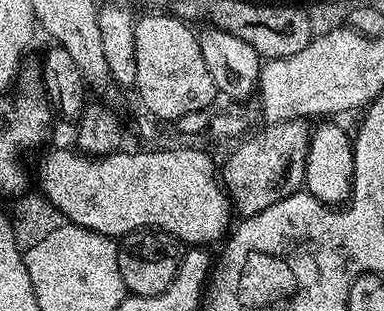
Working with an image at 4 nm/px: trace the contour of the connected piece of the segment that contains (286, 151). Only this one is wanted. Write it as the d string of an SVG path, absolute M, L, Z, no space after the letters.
M301 117L298 119L284 119L267 123L264 130L258 131L254 136L238 145L227 158L224 166L220 168L220 180L226 189L233 209L241 213L241 217L255 216L268 206L275 205L285 197L299 191L305 183L306 156L309 144L310 128L307 121Z

